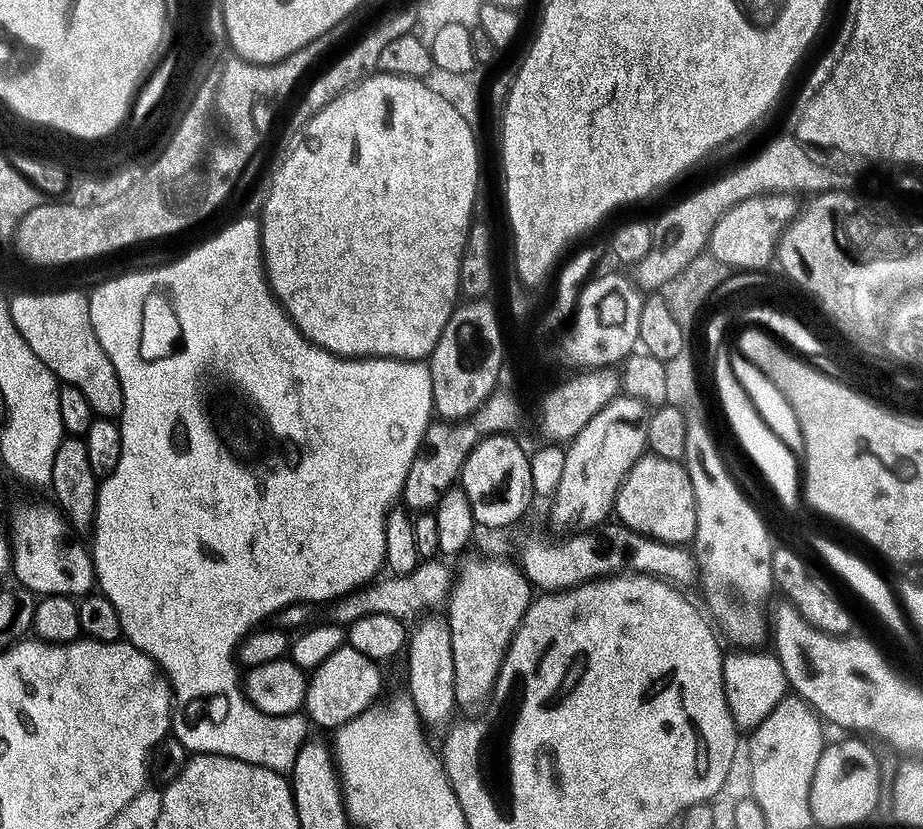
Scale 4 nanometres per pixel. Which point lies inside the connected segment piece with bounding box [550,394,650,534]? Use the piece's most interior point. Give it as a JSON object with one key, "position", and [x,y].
{"position":[596,461]}

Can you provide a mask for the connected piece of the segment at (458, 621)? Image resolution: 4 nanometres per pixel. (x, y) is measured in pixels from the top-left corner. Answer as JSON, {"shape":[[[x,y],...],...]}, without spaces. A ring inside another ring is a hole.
{"shape":[[[472,556],[455,569],[446,615],[454,637],[454,690],[461,709],[476,708],[481,703],[480,708],[491,697],[503,658],[534,599],[532,584],[512,564],[496,556]]]}

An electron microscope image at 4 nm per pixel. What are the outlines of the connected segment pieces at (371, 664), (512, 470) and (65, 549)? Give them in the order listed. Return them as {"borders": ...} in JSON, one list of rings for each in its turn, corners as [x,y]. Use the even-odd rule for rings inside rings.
{"borders":[[[[345,646],[334,650],[334,654],[330,654],[330,658],[322,662],[322,666],[311,669],[307,677],[308,689],[302,707],[303,715],[311,723],[313,720],[320,728],[335,730],[353,720],[358,714],[368,712],[377,703],[380,668],[381,665],[377,661],[366,658],[366,654],[358,654],[358,650],[353,648]]],[[[501,434],[499,436],[488,436],[486,439],[478,441],[470,450],[470,454],[460,471],[459,487],[464,489],[466,498],[470,502],[470,510],[481,529],[510,527],[515,520],[523,518],[528,503],[534,500],[529,453],[524,452],[523,446],[515,440],[516,438],[512,434]]],[[[55,503],[22,505],[12,516],[12,536],[10,535],[10,568],[11,571],[16,571],[15,583],[37,597],[83,598],[89,595],[97,583],[92,554],[71,534],[73,535],[64,513]]]]}

